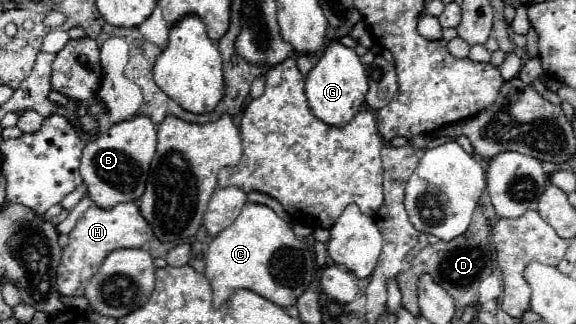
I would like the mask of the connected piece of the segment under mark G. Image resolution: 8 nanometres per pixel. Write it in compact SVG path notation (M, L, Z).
M337 41L329 43L319 63L307 73L305 95L307 95L311 113L317 119L321 119L331 127L347 125L355 117L355 113L361 111L367 95L367 73L357 53L353 49L343 47Z

